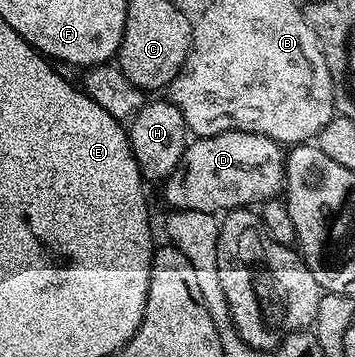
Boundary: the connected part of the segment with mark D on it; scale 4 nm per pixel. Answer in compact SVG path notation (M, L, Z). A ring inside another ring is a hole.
M224 131L194 138L186 146L181 164L164 180L166 208L228 213L268 203L282 194L286 154L282 144L259 133Z

